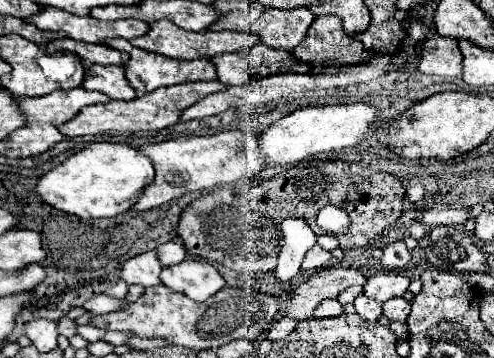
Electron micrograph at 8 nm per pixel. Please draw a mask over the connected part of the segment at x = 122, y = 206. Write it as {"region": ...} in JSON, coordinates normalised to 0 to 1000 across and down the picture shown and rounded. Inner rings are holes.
{"region":[[[184,399],[83,489],[71,534],[87,567],[119,589],[168,612],[196,612],[253,595],[302,506],[310,506],[310,461],[277,416],[241,399]]]}

